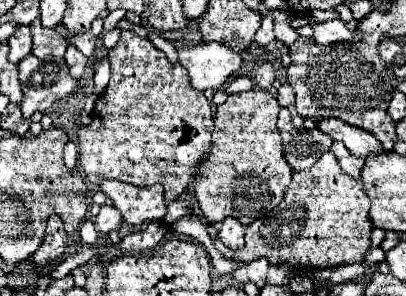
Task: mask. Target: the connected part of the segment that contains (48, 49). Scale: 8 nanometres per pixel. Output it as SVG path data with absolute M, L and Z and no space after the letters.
M34 21L30 29L32 29L32 53L36 57L40 59L64 57L68 41L56 29L46 29L40 25L40 21Z

